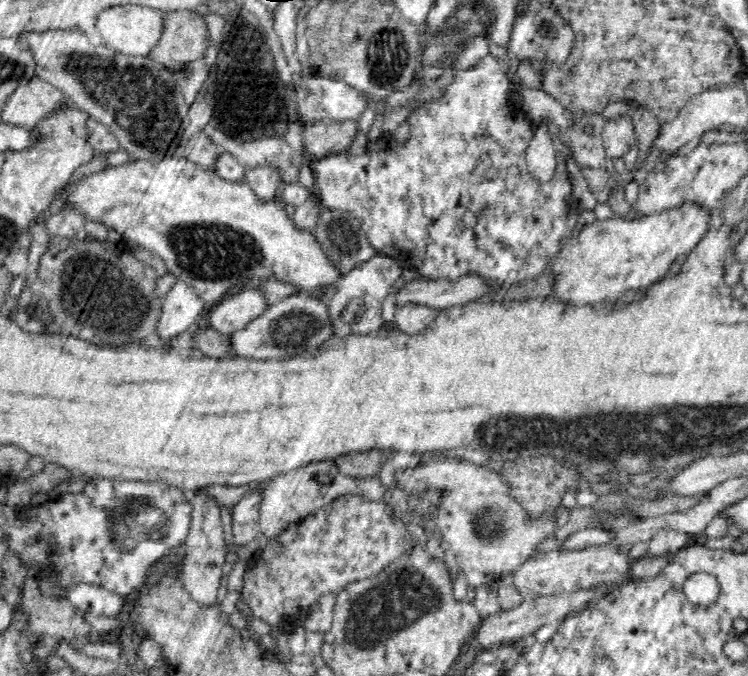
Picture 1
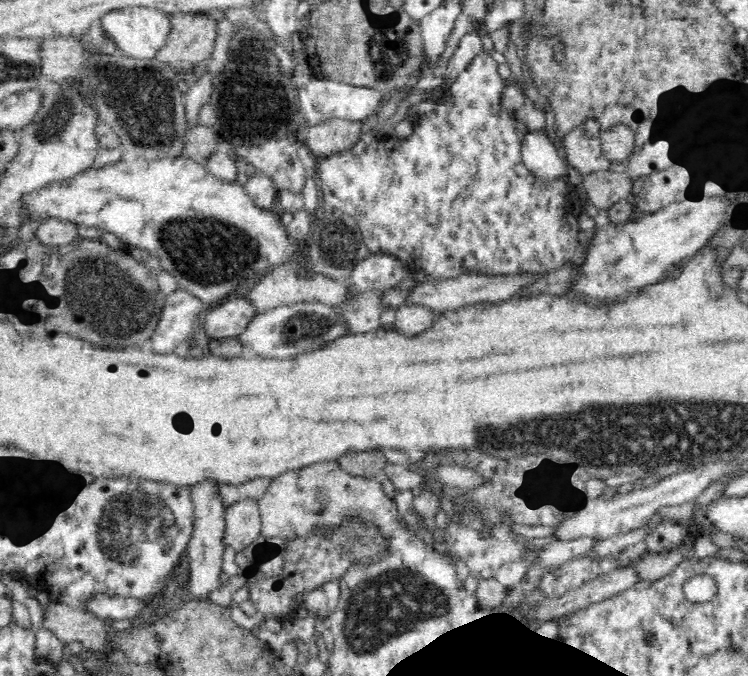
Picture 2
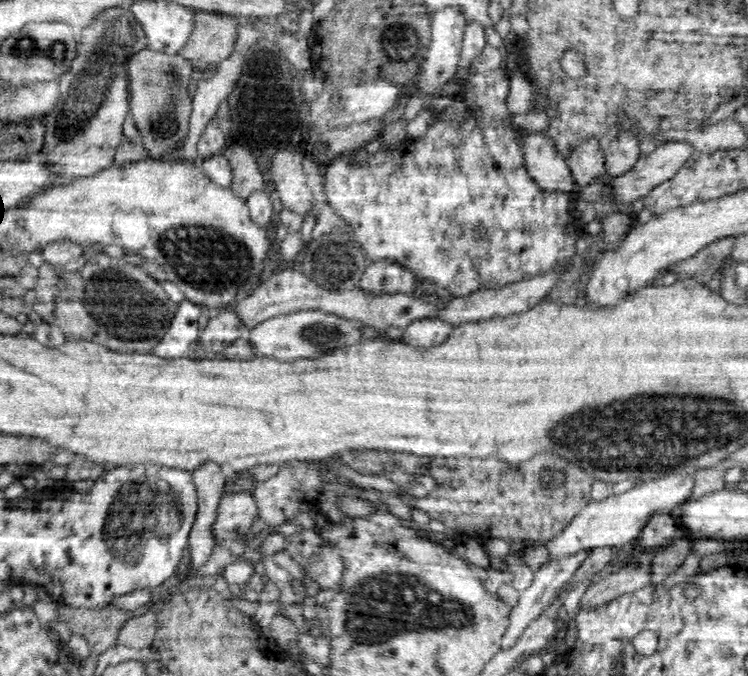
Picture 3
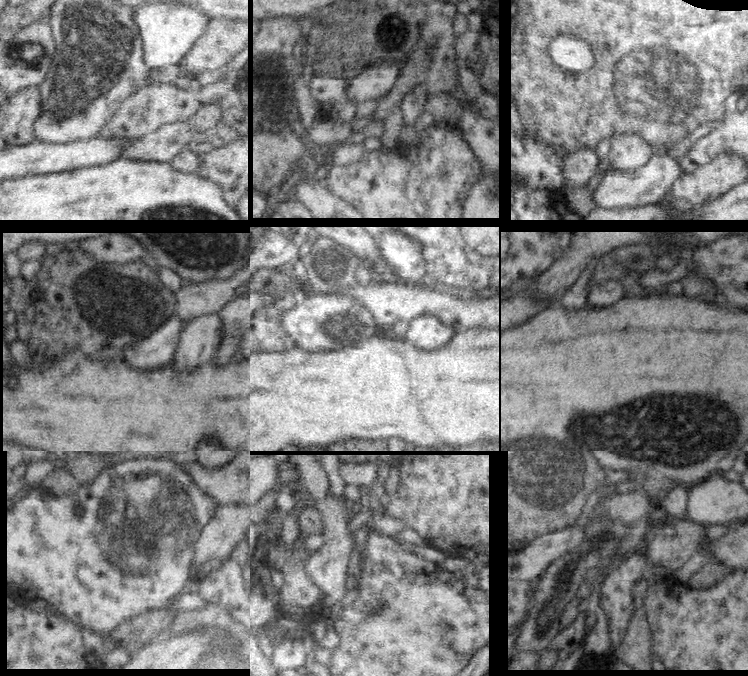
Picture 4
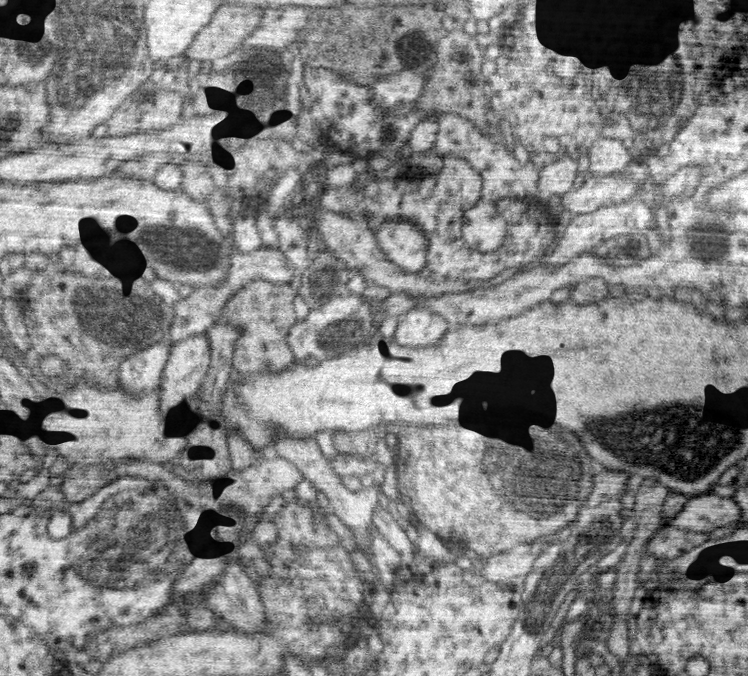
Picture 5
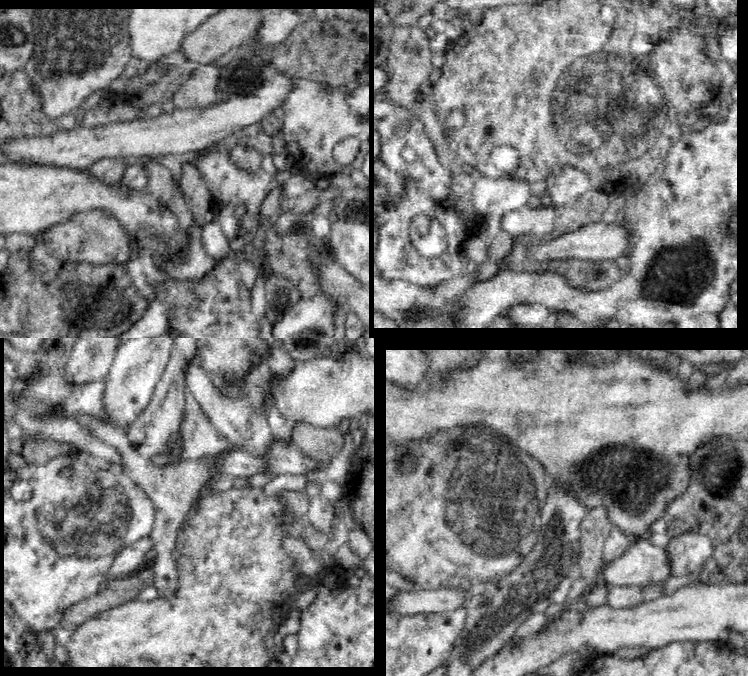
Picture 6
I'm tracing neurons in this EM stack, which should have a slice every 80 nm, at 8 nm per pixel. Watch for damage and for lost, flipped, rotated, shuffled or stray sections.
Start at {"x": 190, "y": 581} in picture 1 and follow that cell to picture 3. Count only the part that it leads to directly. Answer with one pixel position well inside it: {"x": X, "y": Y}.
{"x": 210, "y": 482}

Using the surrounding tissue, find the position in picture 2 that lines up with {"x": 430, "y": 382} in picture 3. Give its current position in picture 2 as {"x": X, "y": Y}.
{"x": 419, "y": 372}

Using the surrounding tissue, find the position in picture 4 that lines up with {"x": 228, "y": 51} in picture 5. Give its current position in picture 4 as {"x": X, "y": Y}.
{"x": 232, "y": 61}

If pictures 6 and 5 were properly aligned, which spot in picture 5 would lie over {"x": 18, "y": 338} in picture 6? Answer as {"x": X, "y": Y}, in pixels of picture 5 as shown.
{"x": 57, "y": 377}

